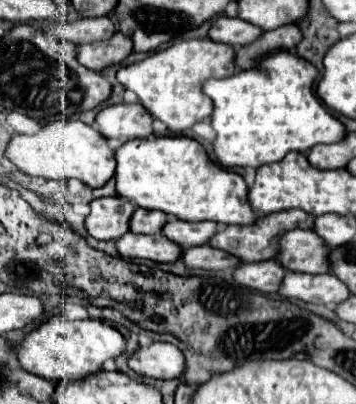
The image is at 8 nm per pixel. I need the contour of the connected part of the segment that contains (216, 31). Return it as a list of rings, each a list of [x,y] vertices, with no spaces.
[[[219,16],[209,30],[209,38],[215,42],[223,42],[229,46],[243,46],[243,42],[251,42],[251,38],[259,38],[263,30],[259,26],[253,26],[241,18],[229,18],[229,16]]]

